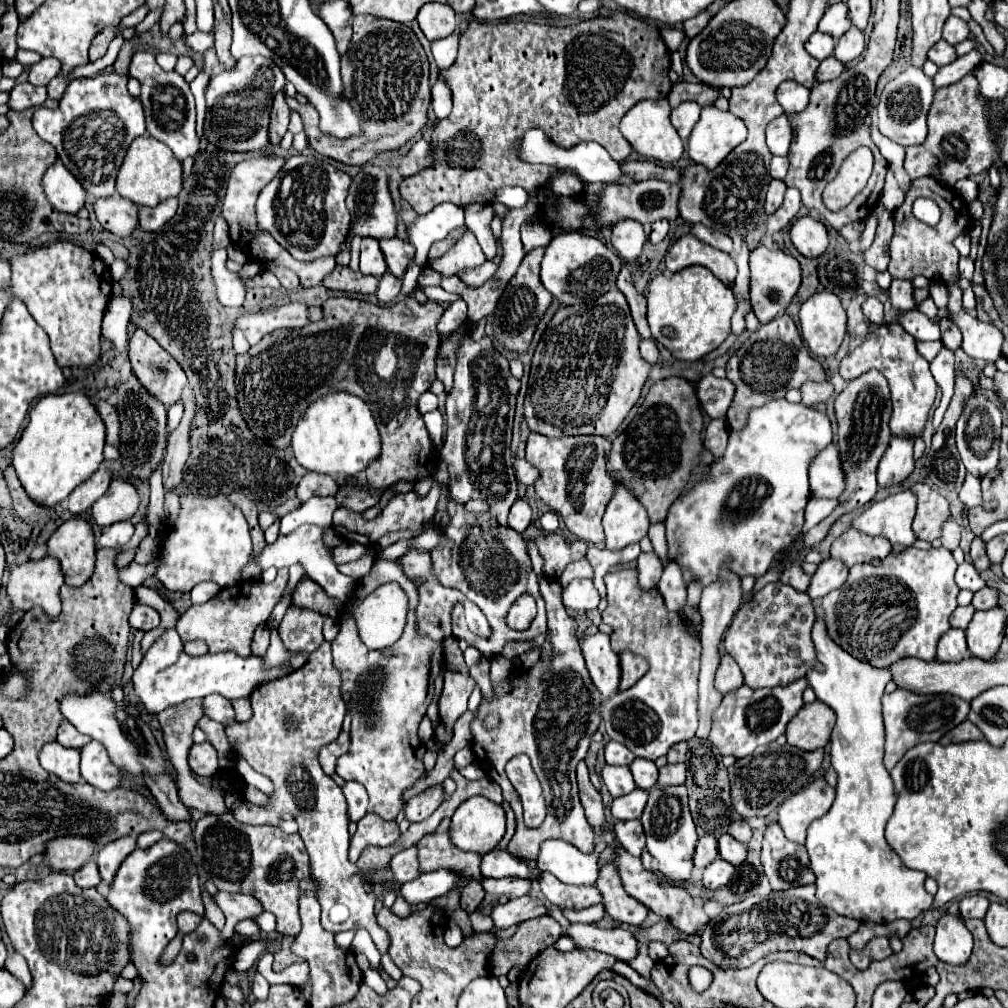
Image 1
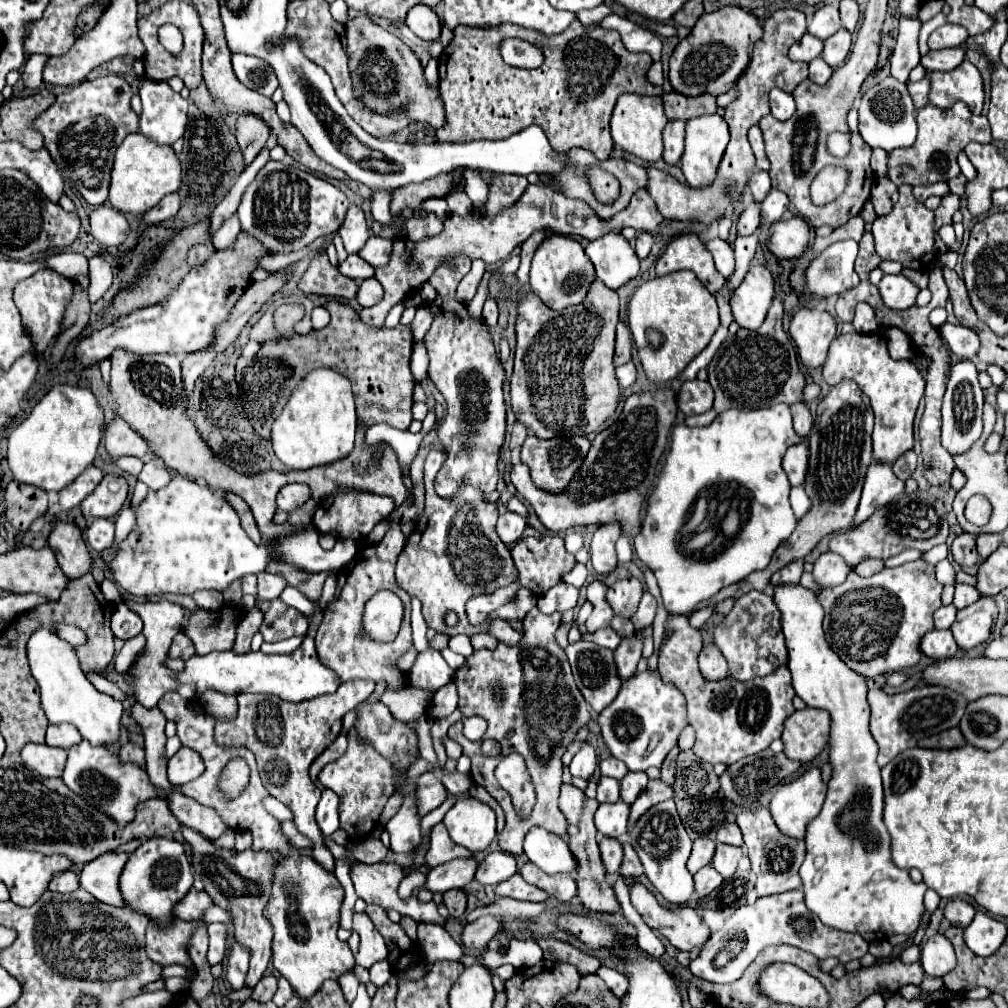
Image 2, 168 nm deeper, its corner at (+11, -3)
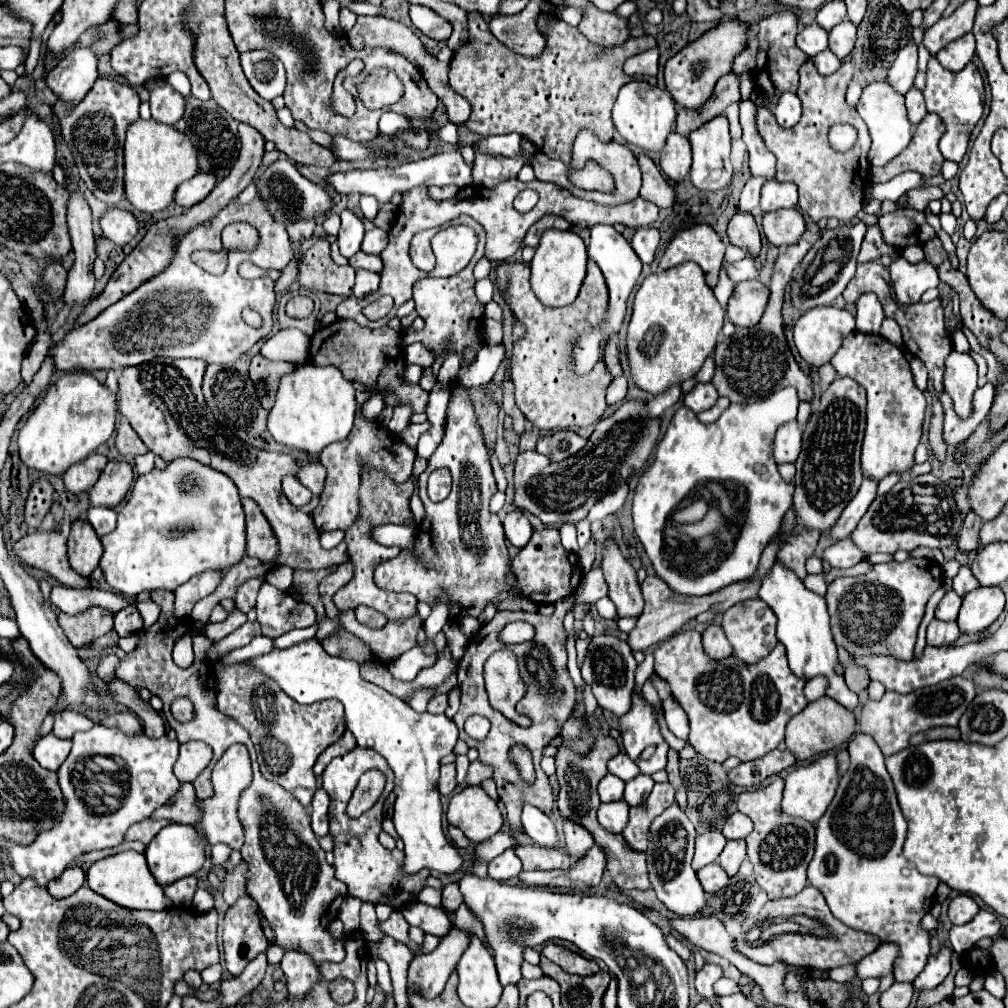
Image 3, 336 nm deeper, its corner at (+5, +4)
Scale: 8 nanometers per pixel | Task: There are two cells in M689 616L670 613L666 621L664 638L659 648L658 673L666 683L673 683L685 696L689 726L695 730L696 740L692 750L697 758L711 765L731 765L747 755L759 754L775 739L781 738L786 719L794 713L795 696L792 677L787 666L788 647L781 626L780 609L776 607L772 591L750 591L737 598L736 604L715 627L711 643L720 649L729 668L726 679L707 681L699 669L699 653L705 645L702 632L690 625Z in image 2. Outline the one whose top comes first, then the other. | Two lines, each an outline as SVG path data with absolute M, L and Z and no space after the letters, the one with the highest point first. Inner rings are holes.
M753 590L737 598L734 608L711 630L714 631L711 643L716 644L726 658L729 676L736 681L747 682L787 666L788 647L782 632L780 609L770 590Z
M670 613L666 621L664 638L659 648L658 673L666 683L673 683L685 696L689 726L695 730L696 740L692 750L697 758L711 765L723 763L731 765L747 755L759 754L767 749L775 739L781 738L786 719L794 713L793 697L795 696L792 677L788 666L776 668L770 675L755 677L747 682L736 681L728 676L726 679L707 681L699 669L699 653L705 645L700 637L702 632L690 625L689 616Z

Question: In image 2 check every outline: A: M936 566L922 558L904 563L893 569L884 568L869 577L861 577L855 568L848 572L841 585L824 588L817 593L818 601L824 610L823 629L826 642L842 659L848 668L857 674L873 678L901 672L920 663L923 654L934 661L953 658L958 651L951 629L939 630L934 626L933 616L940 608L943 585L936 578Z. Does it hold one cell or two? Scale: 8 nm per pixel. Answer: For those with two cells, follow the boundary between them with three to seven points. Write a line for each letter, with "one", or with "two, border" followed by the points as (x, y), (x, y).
A: two, border (935, 628), (930, 630), (919, 643), (919, 648), (923, 653)

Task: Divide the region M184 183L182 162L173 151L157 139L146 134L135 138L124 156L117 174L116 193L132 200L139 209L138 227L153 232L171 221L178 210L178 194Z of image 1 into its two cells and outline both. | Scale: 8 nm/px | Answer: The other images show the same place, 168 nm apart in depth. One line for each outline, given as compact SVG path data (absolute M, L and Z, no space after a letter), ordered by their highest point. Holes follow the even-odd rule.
M146 134L135 138L129 145L117 174L116 193L132 200L138 209L141 209L144 206L157 206L167 198L178 197L183 183L182 162L174 156L173 151L166 144Z
M178 197L167 198L154 207L139 209L138 227L142 230L153 232L159 230L165 223L171 221L178 210Z

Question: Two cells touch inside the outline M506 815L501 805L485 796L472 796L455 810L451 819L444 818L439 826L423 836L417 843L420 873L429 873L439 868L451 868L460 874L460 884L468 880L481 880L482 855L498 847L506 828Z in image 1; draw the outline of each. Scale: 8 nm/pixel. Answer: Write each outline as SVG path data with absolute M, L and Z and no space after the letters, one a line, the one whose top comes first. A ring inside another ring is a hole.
M472 796L455 810L450 819L450 837L460 850L485 854L498 847L506 828L501 805L485 796Z
M444 818L439 826L423 836L417 843L420 873L429 873L439 868L451 868L460 874L460 884L468 880L481 880L482 854L460 850L450 837L450 819Z

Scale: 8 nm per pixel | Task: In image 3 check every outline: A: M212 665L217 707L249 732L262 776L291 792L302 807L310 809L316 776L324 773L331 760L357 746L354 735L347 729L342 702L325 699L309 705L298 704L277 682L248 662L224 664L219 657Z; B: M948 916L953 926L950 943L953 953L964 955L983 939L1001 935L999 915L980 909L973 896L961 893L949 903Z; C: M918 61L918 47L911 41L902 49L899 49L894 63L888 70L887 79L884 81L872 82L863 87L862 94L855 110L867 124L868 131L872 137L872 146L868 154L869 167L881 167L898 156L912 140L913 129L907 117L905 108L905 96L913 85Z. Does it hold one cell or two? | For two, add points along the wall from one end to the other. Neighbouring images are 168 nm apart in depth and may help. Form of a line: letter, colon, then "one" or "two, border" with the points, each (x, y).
A: two, border (346, 728), (315, 760), (312, 767), (315, 776)
B: two, border (981, 909), (966, 923), (953, 925)
C: two, border (887, 79), (886, 81), (904, 97)

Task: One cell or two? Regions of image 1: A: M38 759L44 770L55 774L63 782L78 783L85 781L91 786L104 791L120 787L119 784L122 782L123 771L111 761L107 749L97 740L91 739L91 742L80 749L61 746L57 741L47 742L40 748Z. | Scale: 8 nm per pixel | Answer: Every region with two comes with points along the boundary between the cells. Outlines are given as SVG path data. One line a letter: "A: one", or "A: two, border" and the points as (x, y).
A: two, border (80, 749), (79, 772), (82, 780)

